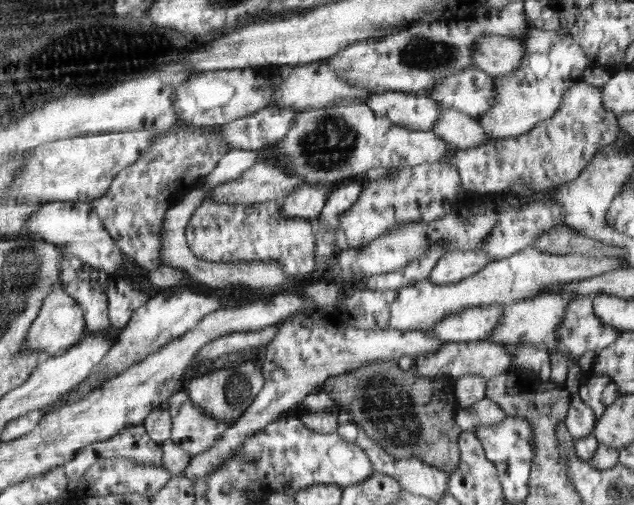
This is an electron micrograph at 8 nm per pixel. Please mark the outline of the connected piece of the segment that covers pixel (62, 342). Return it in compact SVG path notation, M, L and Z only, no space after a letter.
M56 285L44 300L39 317L32 325L31 333L28 333L28 346L23 347L23 351L44 357L60 356L78 344L84 333L87 333L87 320L84 319L80 304Z

